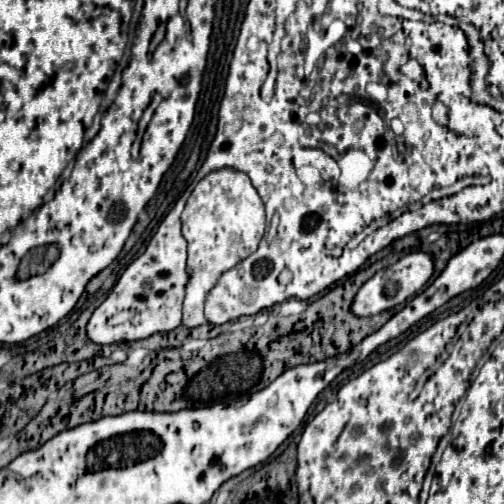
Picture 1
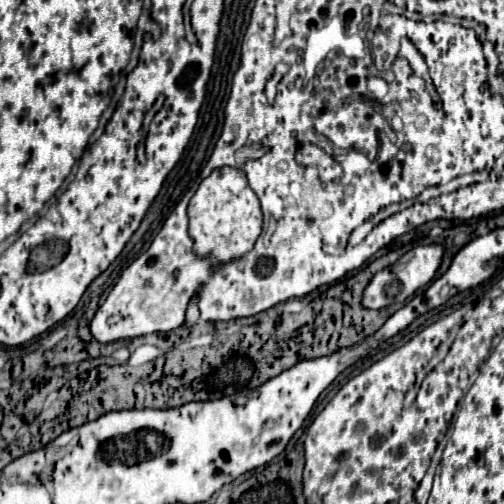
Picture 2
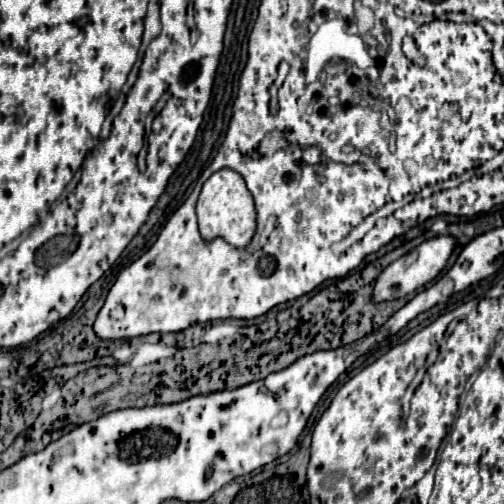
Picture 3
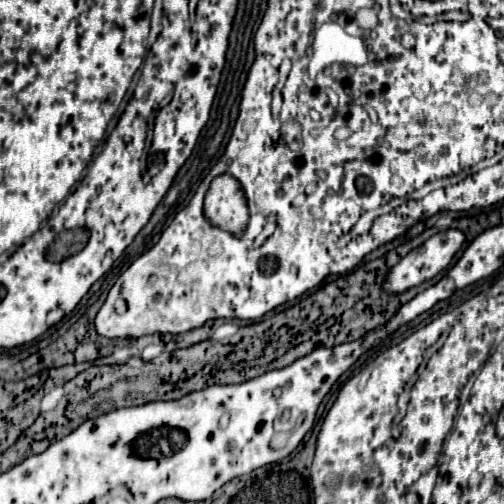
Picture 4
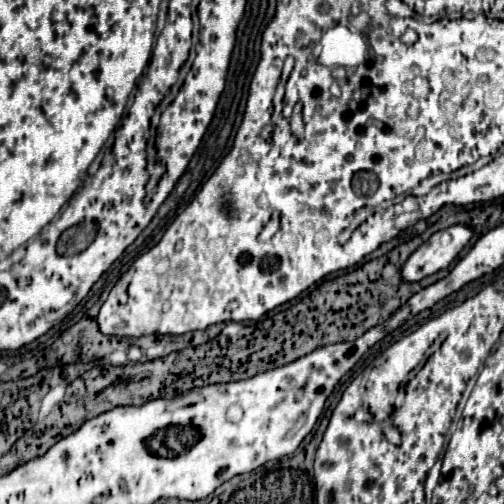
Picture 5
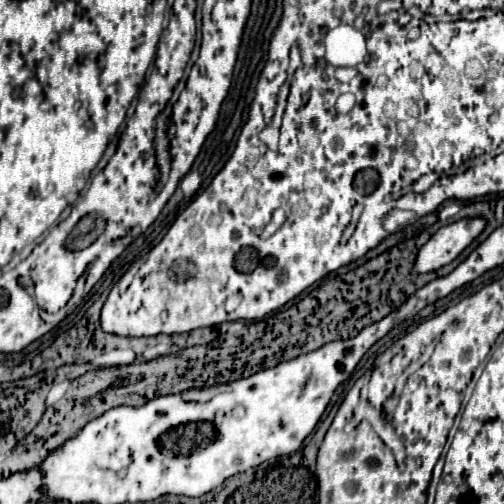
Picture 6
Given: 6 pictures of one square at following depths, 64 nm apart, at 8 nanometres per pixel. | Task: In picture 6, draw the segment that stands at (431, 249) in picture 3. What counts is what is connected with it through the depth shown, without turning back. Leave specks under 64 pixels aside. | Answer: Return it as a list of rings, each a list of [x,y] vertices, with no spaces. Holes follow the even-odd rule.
[[[464,218],[454,224],[440,228],[420,250],[414,260],[412,272],[424,274],[438,270],[450,264],[464,248],[472,244],[472,240],[484,230],[486,222],[482,218]]]

